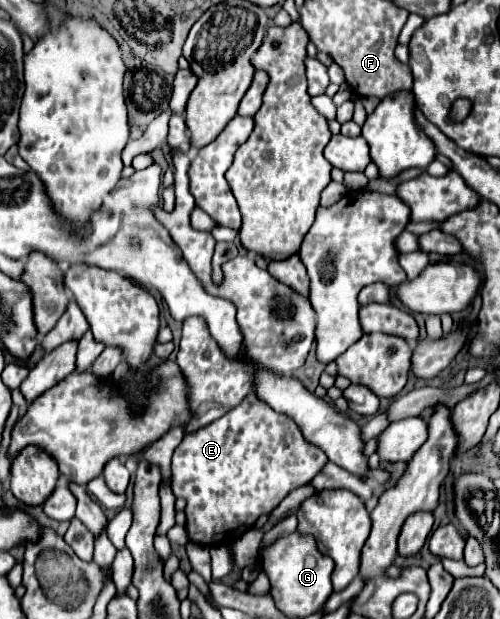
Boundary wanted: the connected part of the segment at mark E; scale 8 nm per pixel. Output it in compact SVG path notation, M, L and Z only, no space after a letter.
M255 393L247 395L235 409L225 413L211 425L199 429L199 433L185 435L185 439L173 453L171 469L175 497L183 497L187 501L187 539L203 547L235 543L245 531L255 525L259 515L273 511L289 491L307 485L323 469L325 463L327 455L303 437L299 425L291 417L273 411Z

